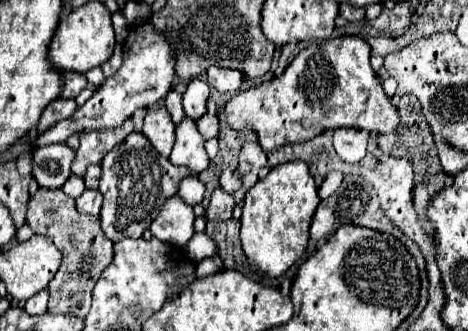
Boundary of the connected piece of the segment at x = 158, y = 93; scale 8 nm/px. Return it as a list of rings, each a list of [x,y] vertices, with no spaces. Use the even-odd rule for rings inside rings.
[[[145,22],[137,28],[133,28],[123,44],[123,66],[107,78],[95,94],[73,112],[67,120],[61,120],[53,128],[49,128],[45,134],[39,134],[35,140],[35,146],[47,146],[53,142],[65,142],[73,134],[81,134],[85,130],[103,130],[103,128],[117,128],[121,122],[131,118],[131,114],[137,108],[153,106],[157,100],[161,100],[173,86],[175,70],[173,70],[173,52],[165,40],[163,34],[155,32],[151,28],[151,22]]]

